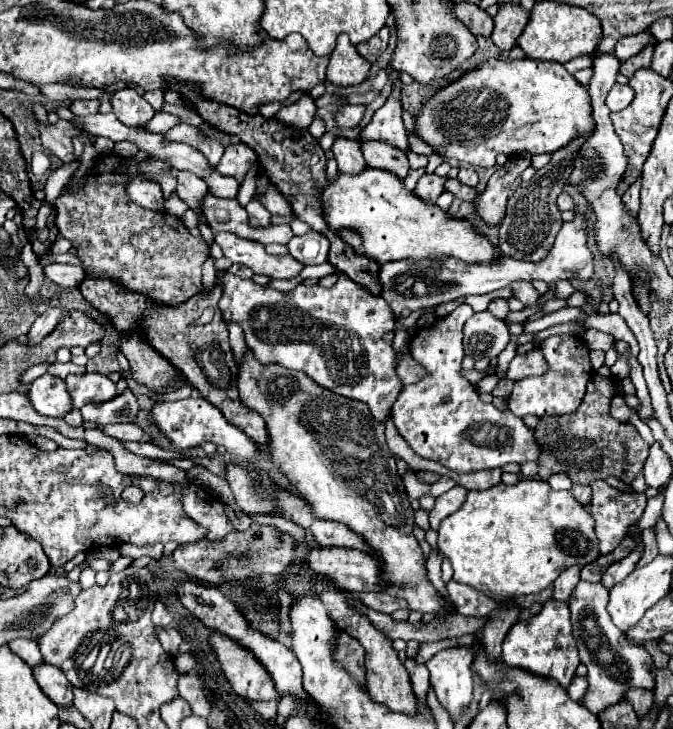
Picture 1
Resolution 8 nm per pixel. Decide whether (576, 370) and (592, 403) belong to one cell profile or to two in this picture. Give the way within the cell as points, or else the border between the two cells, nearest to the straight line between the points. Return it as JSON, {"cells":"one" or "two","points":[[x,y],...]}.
{"cells":"two","points":[[540,417],[564,416],[565,414],[576,412],[585,397],[590,377],[595,372]]}

